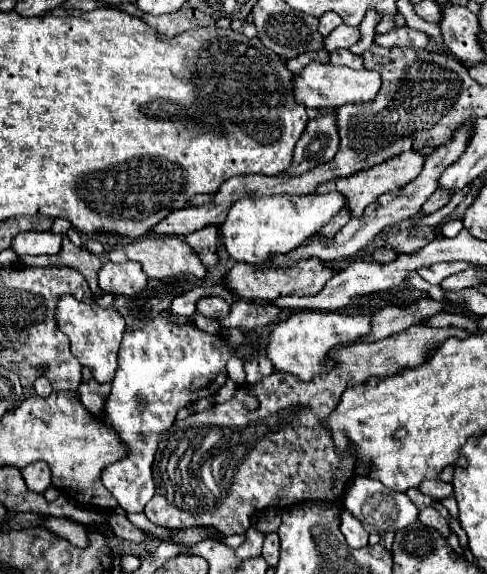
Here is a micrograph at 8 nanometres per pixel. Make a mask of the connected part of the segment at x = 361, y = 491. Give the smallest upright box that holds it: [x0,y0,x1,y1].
[345,475,417,533]

